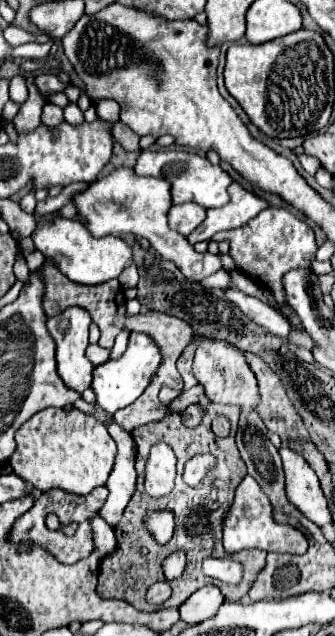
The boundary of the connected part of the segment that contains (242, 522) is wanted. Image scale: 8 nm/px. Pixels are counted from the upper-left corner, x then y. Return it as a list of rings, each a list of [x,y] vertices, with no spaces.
[[[246,476],[240,482],[240,486],[236,488],[234,504],[230,506],[230,512],[224,518],[224,550],[232,554],[248,548],[260,548],[264,552],[288,552],[288,554],[304,554],[308,550],[308,538],[298,528],[274,520],[272,504],[252,476]]]

